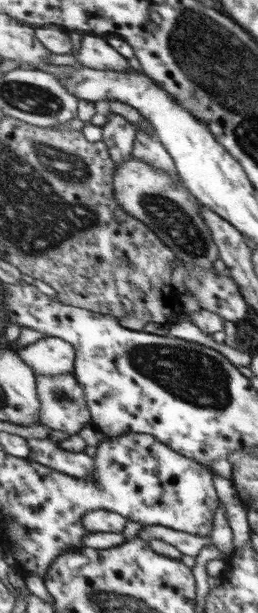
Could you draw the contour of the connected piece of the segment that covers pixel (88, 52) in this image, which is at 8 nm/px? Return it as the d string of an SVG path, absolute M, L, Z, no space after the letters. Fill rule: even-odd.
M85 33L80 49L75 55L83 65L98 71L126 72L134 66L104 36Z

